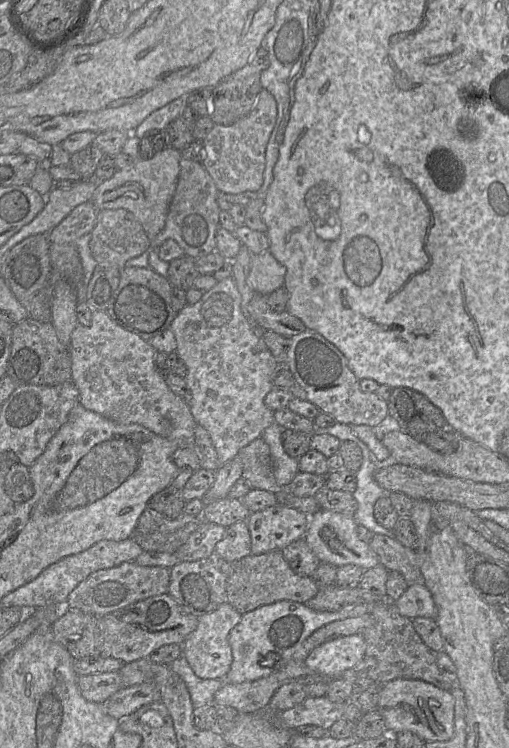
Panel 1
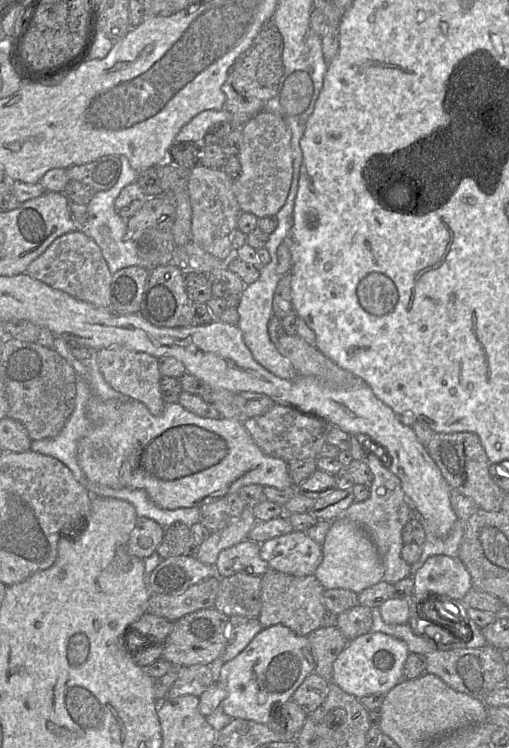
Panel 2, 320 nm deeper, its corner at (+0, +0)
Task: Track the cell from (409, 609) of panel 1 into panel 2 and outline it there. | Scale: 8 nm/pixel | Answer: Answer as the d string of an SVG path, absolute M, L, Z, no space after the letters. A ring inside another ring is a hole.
M371 631L348 642L333 663L331 682L358 699L374 693L385 695L402 680L408 680L403 679L403 670L409 654L403 641Z

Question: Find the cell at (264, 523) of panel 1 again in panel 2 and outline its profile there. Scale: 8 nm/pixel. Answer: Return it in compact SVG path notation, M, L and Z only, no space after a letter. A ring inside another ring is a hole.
M296 530L261 543L259 553L270 569L297 577L314 575L323 558L321 545Z

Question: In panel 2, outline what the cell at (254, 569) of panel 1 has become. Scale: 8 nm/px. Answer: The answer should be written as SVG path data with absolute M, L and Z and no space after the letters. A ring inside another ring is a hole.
M269 568L261 576L261 611L257 619L264 628L282 624L297 635L308 636L323 626L327 613L322 600L323 589L314 575L297 577Z

